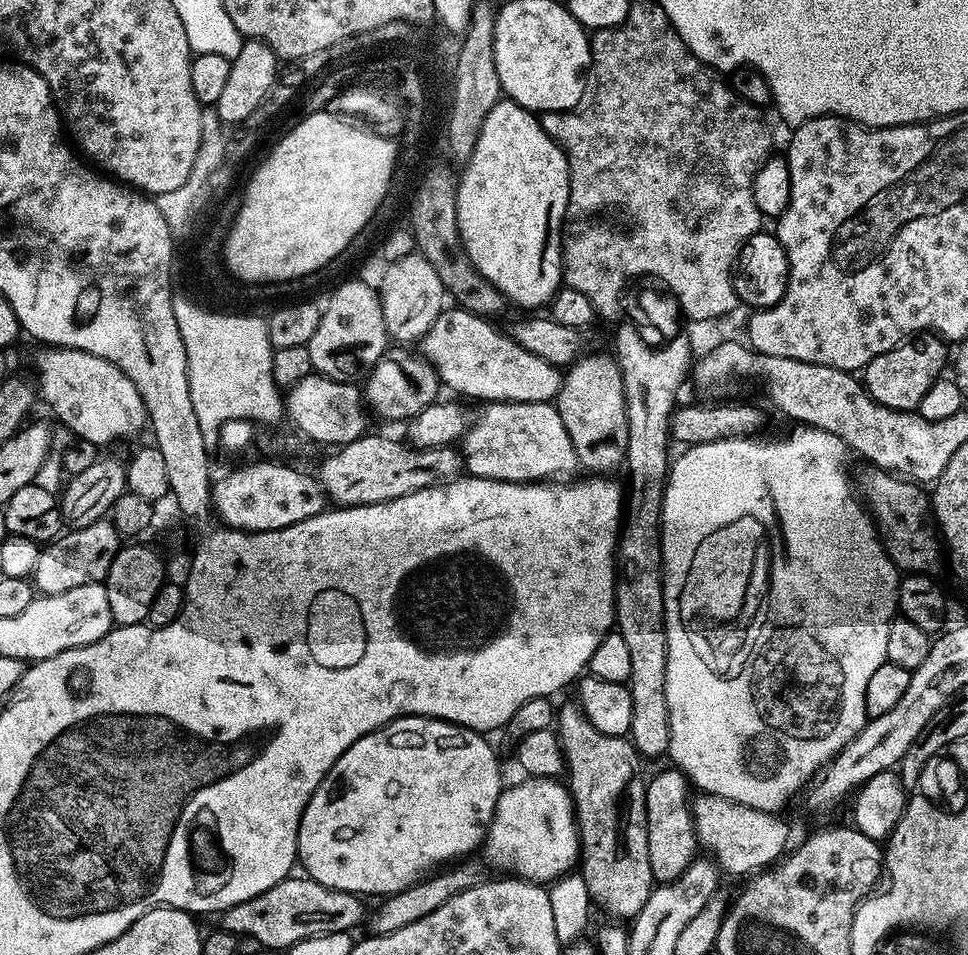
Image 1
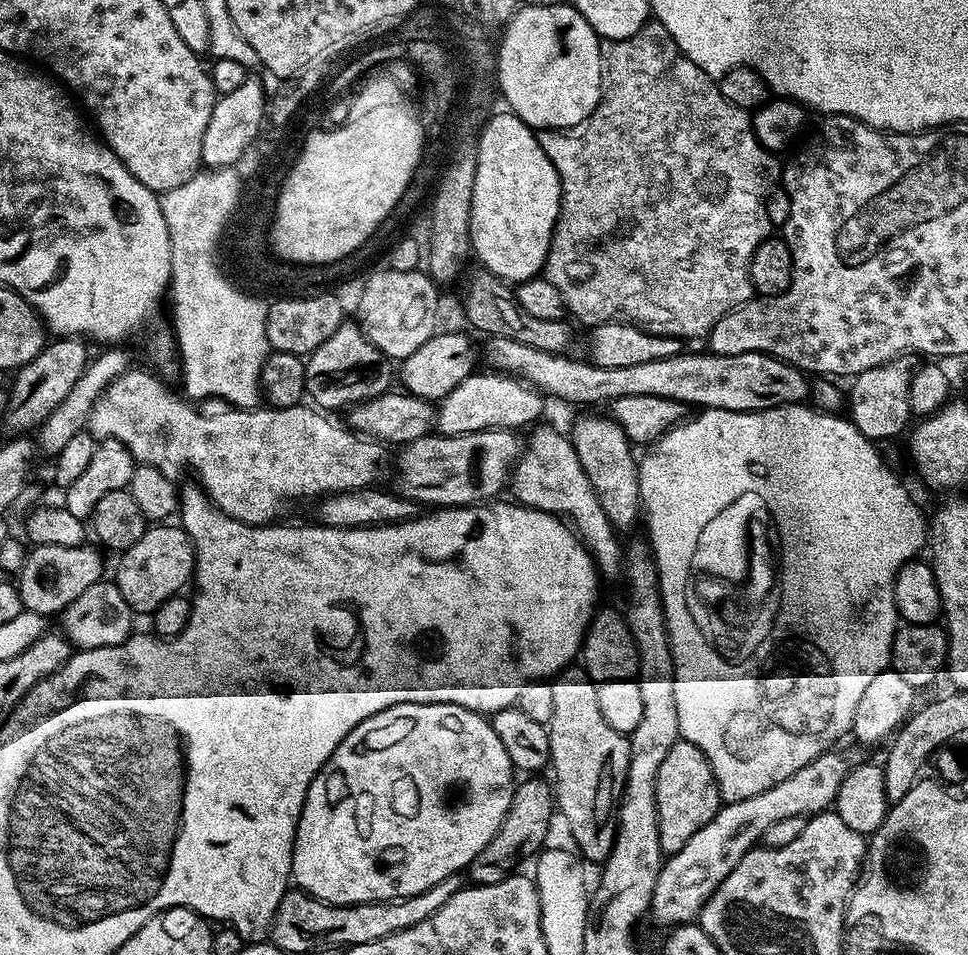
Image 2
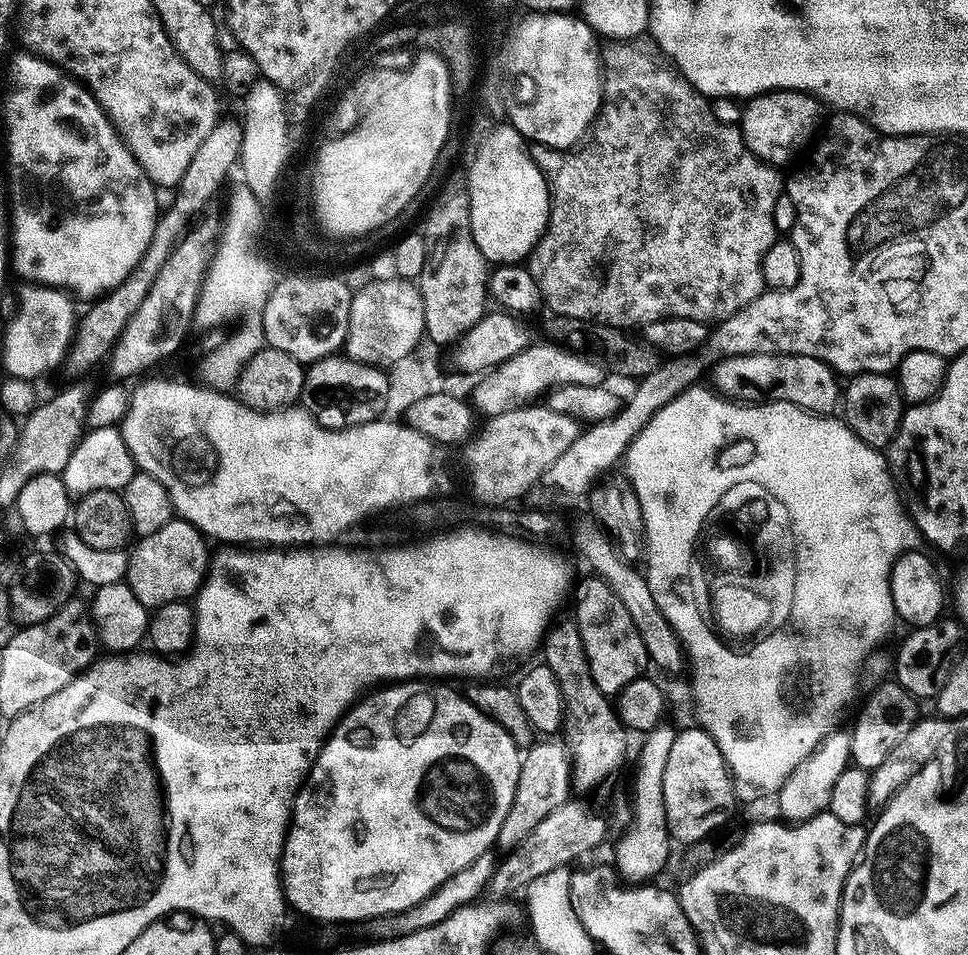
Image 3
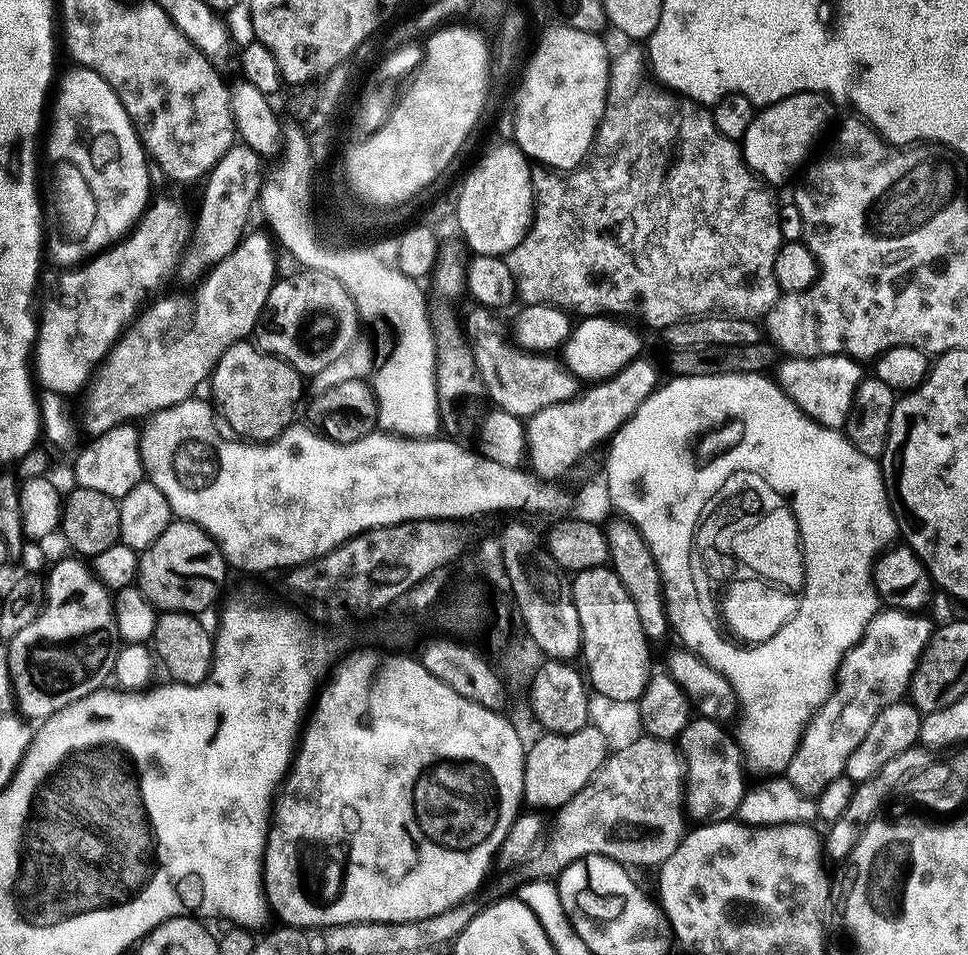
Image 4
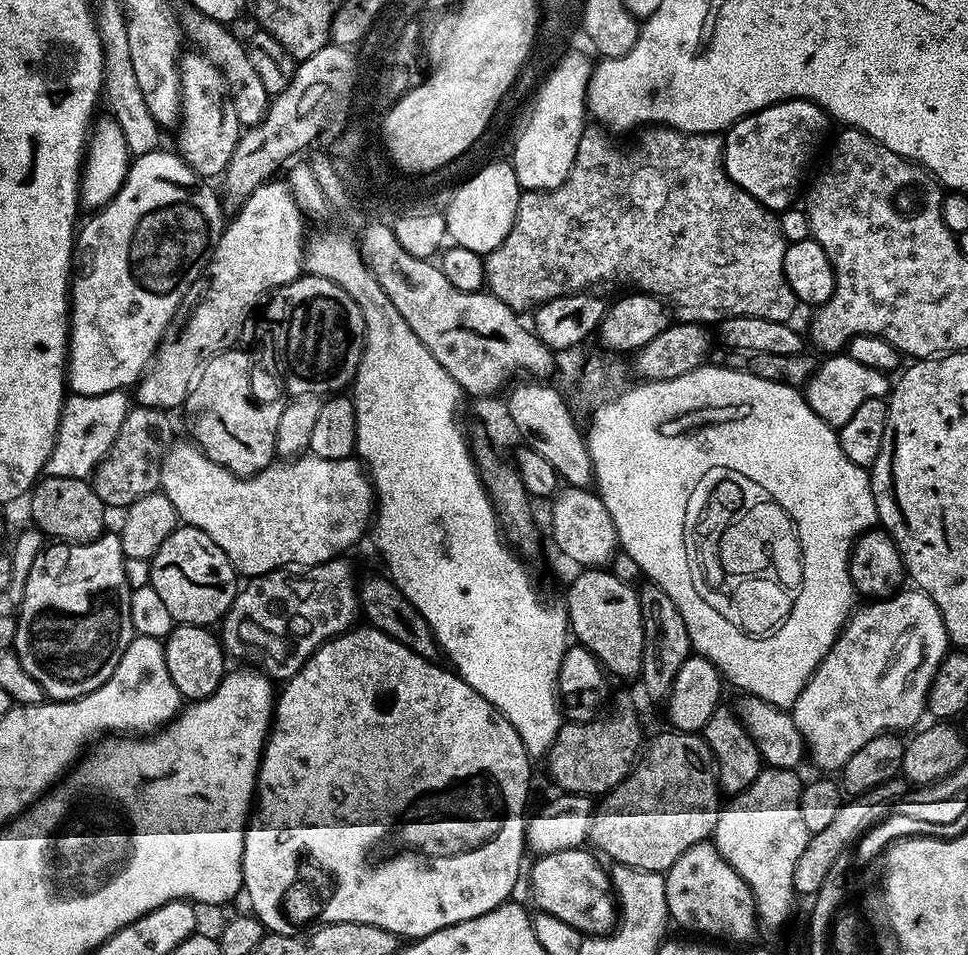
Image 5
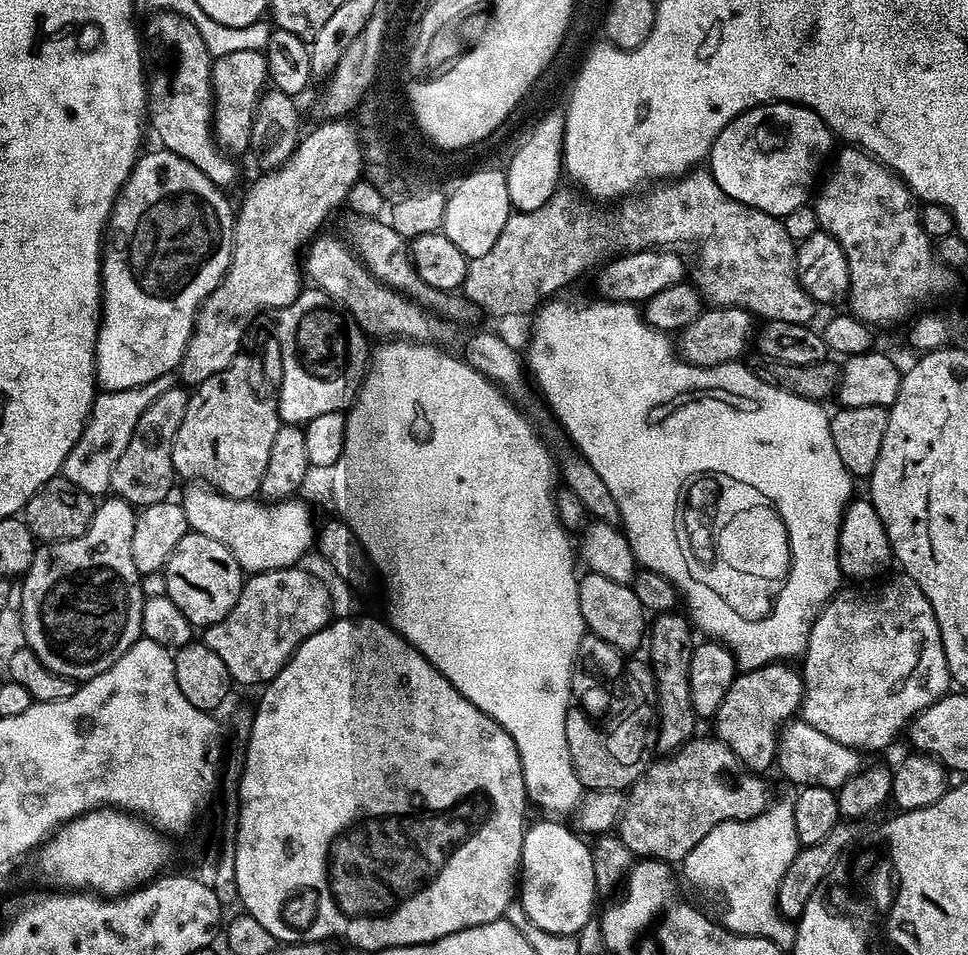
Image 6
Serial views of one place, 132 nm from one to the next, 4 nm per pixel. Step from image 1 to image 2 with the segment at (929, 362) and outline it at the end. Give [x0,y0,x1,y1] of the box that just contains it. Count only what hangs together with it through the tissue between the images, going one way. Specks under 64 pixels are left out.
[846,354,914,442]

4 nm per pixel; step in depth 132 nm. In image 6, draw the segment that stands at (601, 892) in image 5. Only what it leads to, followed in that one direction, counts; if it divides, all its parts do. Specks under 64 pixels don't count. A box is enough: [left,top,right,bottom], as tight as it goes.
[518,819,598,936]

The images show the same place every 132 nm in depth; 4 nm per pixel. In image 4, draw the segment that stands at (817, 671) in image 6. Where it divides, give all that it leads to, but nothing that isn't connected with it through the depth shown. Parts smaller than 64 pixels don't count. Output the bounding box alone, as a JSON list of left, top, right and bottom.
[786,607,934,798]

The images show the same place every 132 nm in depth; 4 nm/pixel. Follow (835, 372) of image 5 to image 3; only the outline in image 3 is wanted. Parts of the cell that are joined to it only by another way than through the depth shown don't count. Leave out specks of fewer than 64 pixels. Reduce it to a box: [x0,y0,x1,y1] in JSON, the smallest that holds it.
[711,354,842,414]

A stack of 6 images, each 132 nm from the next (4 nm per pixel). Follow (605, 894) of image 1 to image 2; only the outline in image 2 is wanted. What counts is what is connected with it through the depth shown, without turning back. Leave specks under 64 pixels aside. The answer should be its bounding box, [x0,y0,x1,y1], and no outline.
[546,678,630,861]

